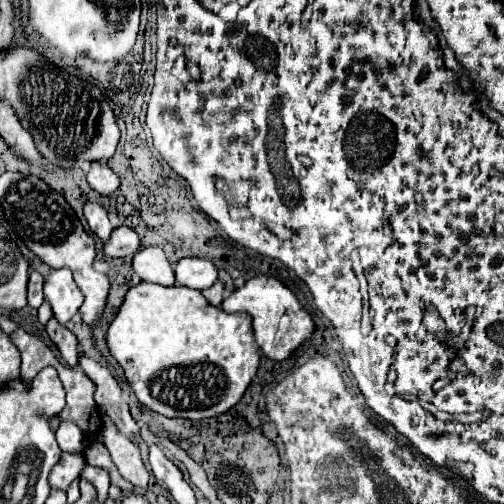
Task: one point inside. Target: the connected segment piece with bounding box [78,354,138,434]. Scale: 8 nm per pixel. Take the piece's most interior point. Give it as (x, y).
(108, 396)

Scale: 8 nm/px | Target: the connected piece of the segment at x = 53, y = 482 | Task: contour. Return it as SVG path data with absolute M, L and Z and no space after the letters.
M64 452L60 462L50 472L50 478L48 478L50 486L66 490L70 486L70 482L74 482L82 474L84 466L86 466L84 454L80 454L80 452L74 452L74 454Z

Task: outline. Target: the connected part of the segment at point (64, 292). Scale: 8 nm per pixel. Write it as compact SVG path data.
M58 268L50 272L44 284L44 296L60 324L66 324L84 302L84 294L76 286L70 268Z

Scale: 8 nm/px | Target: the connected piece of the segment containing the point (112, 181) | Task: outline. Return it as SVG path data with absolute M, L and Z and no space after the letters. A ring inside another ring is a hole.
M92 162L90 172L88 172L88 184L98 194L110 196L118 190L120 178L112 172L112 168L106 162Z

